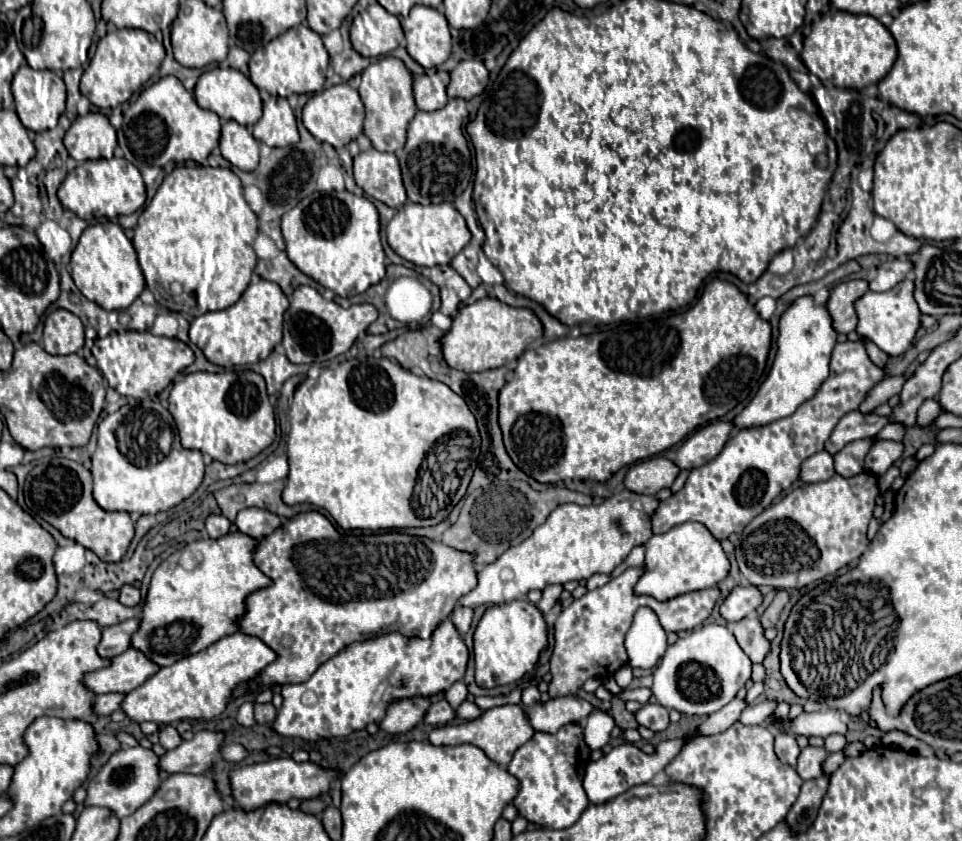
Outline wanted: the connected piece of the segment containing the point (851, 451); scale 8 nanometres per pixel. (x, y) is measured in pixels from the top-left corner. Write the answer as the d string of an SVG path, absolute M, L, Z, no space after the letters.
M860 439L848 443L842 451L834 455L834 467L836 473L842 477L854 477L864 469L864 457L874 441L872 439Z

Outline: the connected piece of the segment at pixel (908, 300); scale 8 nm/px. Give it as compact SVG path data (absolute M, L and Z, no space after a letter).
M908 277L884 293L868 291L860 299L856 299L856 303L854 303L856 317L858 317L856 333L858 333L860 341L874 343L890 357L902 355L912 345L914 335L920 329L920 309L916 307L912 291L914 291L914 283Z

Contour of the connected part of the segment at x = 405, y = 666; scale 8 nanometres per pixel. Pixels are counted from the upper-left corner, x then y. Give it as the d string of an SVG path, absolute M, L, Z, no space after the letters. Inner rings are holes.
M450 619L440 621L440 627L436 627L436 637L430 639L406 637L400 633L384 633L374 639L350 643L348 647L344 647L344 651L338 651L332 659L328 659L328 663L322 663L308 681L282 687L284 705L278 711L274 729L284 737L300 737L306 741L316 741L322 737L346 737L354 731L364 729L370 721L380 721L386 713L386 707L392 701L416 695L430 697L450 689L454 681L464 677L466 663L468 663L468 649ZM306 693L314 695L312 703L302 699Z

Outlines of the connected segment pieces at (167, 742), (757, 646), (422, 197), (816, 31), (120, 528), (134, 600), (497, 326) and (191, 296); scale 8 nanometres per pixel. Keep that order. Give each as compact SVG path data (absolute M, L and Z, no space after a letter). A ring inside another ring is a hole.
M164 725L164 727L160 729L160 745L162 745L164 749L174 749L174 747L178 747L180 743L182 743L182 739L180 739L178 731L174 729L174 725Z
M746 617L746 619L738 621L732 627L732 633L752 663L764 661L764 657L770 651L770 643L764 639L764 629L756 617Z
M450 99L442 109L426 113L418 111L408 125L408 141L400 149L398 161L402 167L404 187L412 203L452 203L470 183L470 149L462 135L462 123L468 117L464 99Z
M832 7L818 23L812 25L800 55L808 71L814 73L820 81L830 81L842 89L864 89L884 79L896 61L898 49L892 33L878 19L870 15L838 11Z
M52 457L36 465L26 477L24 499L34 515L56 527L64 537L94 551L102 561L120 561L134 537L134 523L126 511L104 511L92 499L92 475L76 461Z
M122 585L118 601L128 605L128 607L134 607L134 605L140 603L140 591L136 587L132 587L132 585Z
M494 297L478 299L472 305L464 305L452 317L450 329L440 337L444 361L462 371L486 371L498 369L518 359L528 343L542 337L542 325L538 317L528 309L514 309Z
M178 167L174 169L158 187L154 199L146 205L134 227L132 243L138 253L138 263L142 267L146 289L152 291L156 303L166 311L202 315L206 311L226 309L240 299L244 289L250 283L252 271L256 267L254 239L258 233L258 217L248 207L242 183L232 173L232 169L222 167ZM178 281L182 285L180 295L172 295L170 285Z

